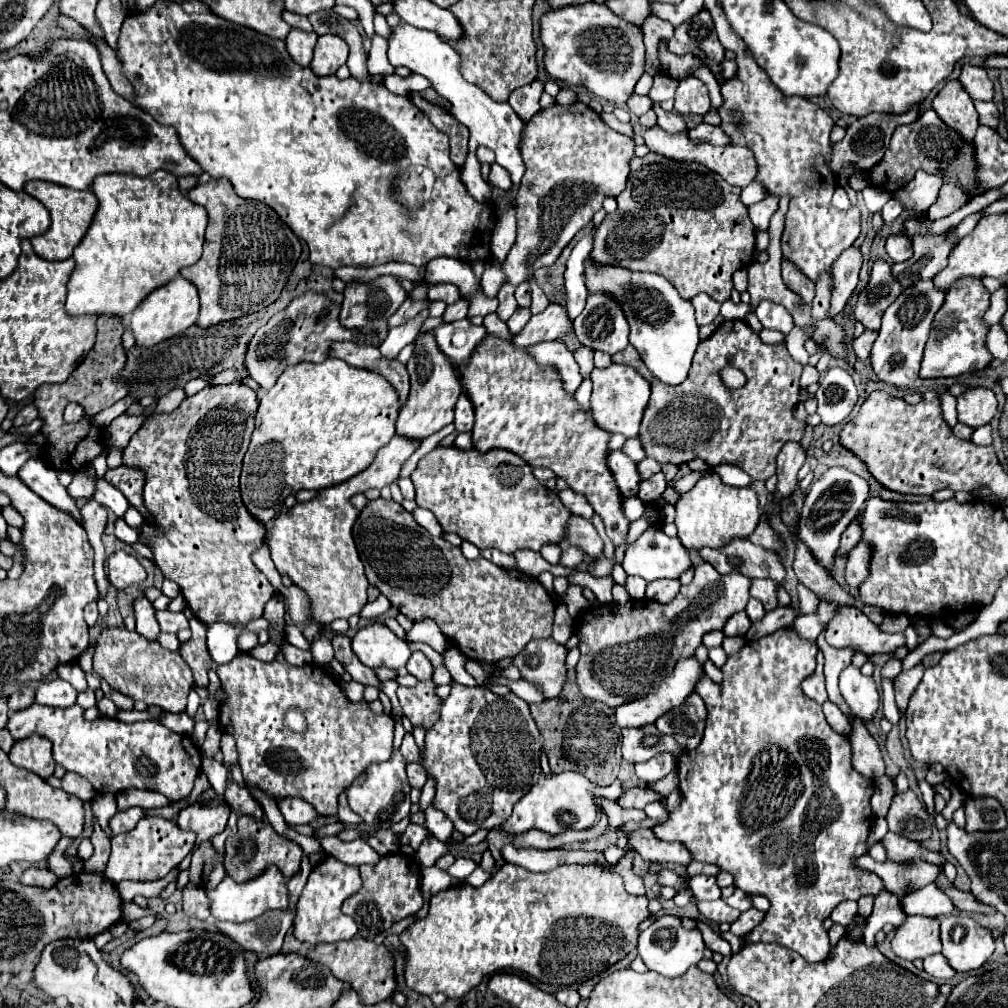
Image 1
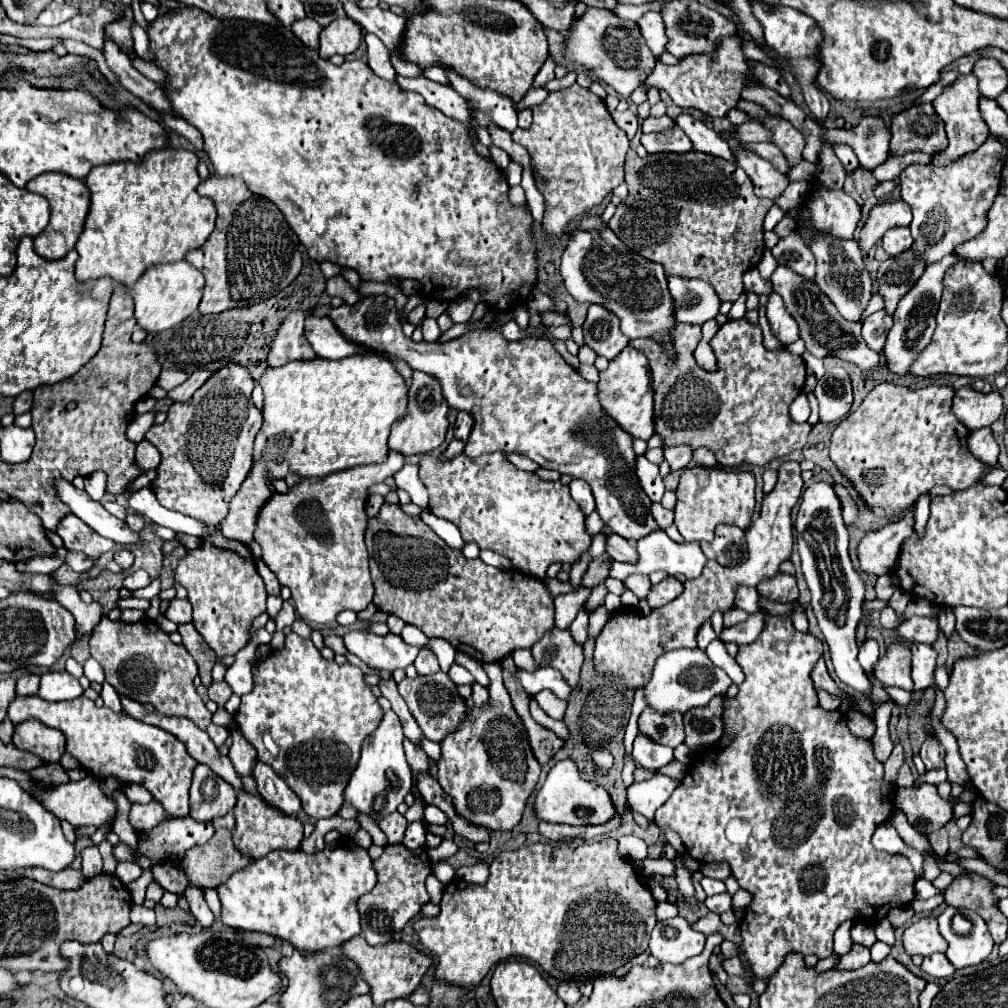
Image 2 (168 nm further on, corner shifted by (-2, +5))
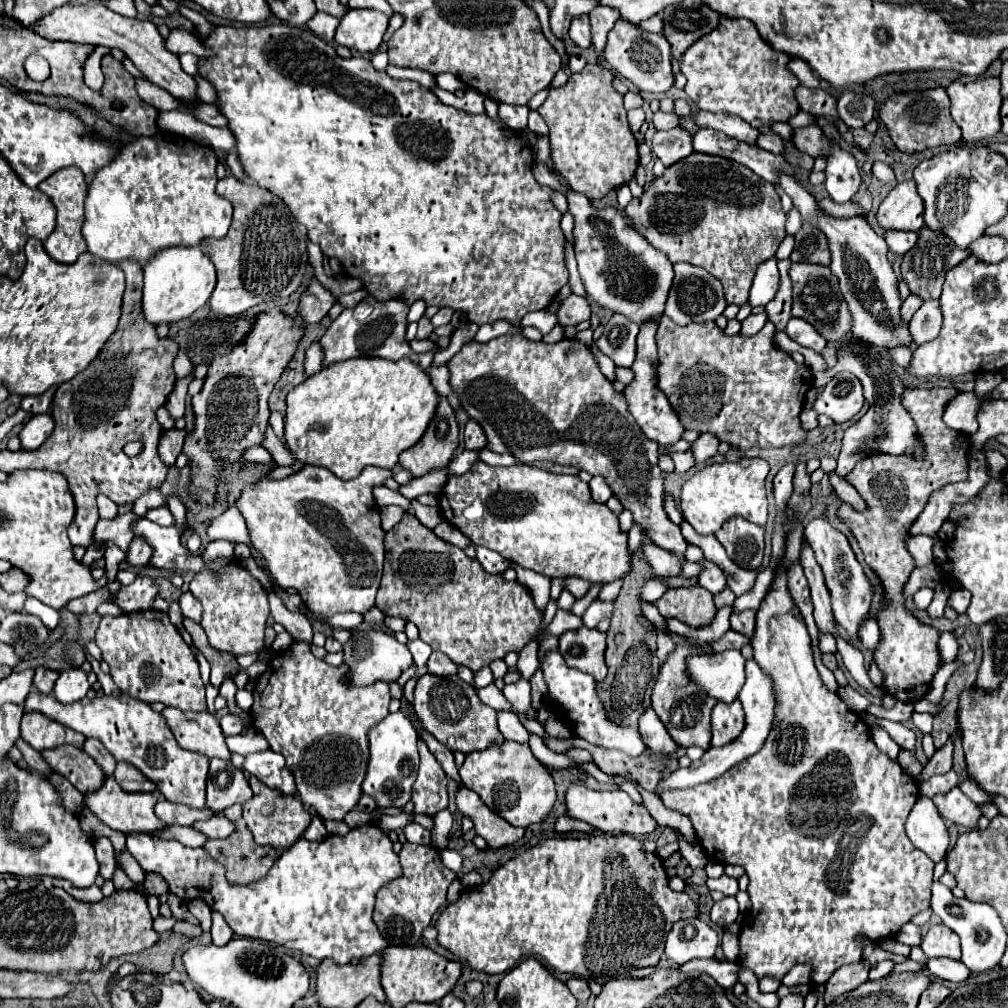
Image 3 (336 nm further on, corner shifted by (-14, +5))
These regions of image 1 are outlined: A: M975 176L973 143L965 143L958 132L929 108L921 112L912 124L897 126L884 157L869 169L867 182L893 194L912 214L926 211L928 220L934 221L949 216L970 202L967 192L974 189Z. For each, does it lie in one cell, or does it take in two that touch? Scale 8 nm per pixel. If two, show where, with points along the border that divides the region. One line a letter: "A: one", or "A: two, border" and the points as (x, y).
A: two, border (893, 194), (920, 169), (936, 173), (941, 177), (941, 187), (937, 198), (927, 211)

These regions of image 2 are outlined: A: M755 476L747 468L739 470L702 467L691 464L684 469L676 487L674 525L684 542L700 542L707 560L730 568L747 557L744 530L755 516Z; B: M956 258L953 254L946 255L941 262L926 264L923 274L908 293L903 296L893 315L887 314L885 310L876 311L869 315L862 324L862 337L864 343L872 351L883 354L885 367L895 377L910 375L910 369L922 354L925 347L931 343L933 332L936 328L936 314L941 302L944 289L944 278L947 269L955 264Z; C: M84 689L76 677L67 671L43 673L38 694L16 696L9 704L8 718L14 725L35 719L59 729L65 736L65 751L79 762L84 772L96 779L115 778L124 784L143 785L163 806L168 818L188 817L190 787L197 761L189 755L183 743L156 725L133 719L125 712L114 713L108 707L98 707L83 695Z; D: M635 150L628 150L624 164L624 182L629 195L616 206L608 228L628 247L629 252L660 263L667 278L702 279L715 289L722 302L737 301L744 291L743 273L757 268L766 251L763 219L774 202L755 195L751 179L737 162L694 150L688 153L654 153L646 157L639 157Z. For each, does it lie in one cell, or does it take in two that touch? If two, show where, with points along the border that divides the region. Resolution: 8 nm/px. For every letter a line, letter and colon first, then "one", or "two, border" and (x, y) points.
A: two, border (744, 529), (738, 526), (720, 524), (714, 530), (710, 541), (700, 542)
B: two, border (892, 315), (891, 326), (887, 332), (882, 353)
C: two, border (38, 693), (50, 701), (69, 700), (82, 695)
D: one

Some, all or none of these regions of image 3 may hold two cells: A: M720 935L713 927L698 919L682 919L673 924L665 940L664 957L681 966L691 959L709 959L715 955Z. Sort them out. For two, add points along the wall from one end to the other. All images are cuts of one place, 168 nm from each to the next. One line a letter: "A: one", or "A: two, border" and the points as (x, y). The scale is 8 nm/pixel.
A: one

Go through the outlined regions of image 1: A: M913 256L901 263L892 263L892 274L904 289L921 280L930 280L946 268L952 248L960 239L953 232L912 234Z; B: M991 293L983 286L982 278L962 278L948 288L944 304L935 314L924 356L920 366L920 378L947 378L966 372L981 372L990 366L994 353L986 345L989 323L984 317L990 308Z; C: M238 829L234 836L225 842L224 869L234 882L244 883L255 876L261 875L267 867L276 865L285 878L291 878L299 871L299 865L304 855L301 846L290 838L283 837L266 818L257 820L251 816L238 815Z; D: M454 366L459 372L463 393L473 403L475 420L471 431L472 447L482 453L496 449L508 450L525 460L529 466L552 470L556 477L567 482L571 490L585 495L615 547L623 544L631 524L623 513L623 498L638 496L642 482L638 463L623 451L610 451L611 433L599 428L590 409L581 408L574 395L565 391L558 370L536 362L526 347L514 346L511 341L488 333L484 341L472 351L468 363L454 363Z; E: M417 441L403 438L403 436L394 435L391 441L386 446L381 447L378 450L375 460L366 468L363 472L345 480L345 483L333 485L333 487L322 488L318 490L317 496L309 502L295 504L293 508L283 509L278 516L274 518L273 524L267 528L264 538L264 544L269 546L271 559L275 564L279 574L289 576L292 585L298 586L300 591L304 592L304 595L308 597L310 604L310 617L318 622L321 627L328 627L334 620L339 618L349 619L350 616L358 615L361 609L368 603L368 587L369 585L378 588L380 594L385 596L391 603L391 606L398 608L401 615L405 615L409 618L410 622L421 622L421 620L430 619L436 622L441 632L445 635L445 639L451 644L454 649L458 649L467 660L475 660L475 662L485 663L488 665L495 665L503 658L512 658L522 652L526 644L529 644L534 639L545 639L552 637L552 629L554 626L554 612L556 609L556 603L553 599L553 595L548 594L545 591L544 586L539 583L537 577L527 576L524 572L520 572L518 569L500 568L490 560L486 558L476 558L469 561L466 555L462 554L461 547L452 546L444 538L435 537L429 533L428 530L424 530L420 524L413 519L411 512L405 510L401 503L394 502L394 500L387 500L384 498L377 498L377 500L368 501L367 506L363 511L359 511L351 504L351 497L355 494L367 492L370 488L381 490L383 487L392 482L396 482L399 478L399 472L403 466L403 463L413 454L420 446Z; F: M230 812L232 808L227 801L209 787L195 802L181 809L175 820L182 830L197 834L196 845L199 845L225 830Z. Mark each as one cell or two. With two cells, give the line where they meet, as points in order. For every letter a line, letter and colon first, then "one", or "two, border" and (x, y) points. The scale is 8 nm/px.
A: one
B: one
C: one
D: two, border (610, 451), (607, 454), (606, 463), (617, 487), (624, 496)
E: two, border (361, 511), (352, 526), (352, 536), (369, 584)
F: one

